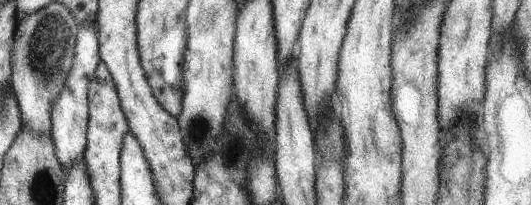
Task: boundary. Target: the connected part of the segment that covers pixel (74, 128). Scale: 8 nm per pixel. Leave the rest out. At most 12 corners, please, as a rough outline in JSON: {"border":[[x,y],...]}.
{"border":[[76,25],[70,67],[50,108],[66,171],[86,145],[87,89],[99,63],[96,26]]}

